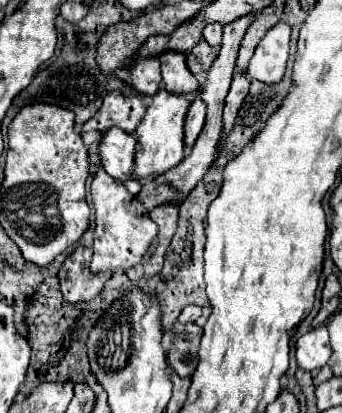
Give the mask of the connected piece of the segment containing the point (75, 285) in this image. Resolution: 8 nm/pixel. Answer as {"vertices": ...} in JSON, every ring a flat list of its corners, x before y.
{"vertices":[[80,245,66,257,58,271,60,291,68,303,94,299,110,277,110,273,92,273,90,257,92,249]]}

